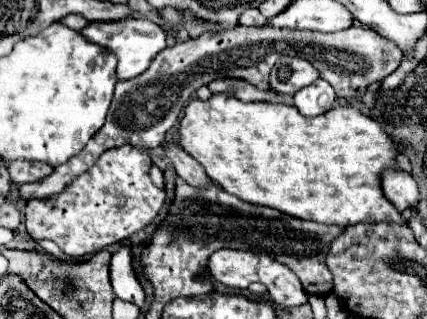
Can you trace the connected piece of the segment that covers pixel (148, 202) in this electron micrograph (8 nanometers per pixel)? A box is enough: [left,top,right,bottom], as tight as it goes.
[24,145,166,257]

